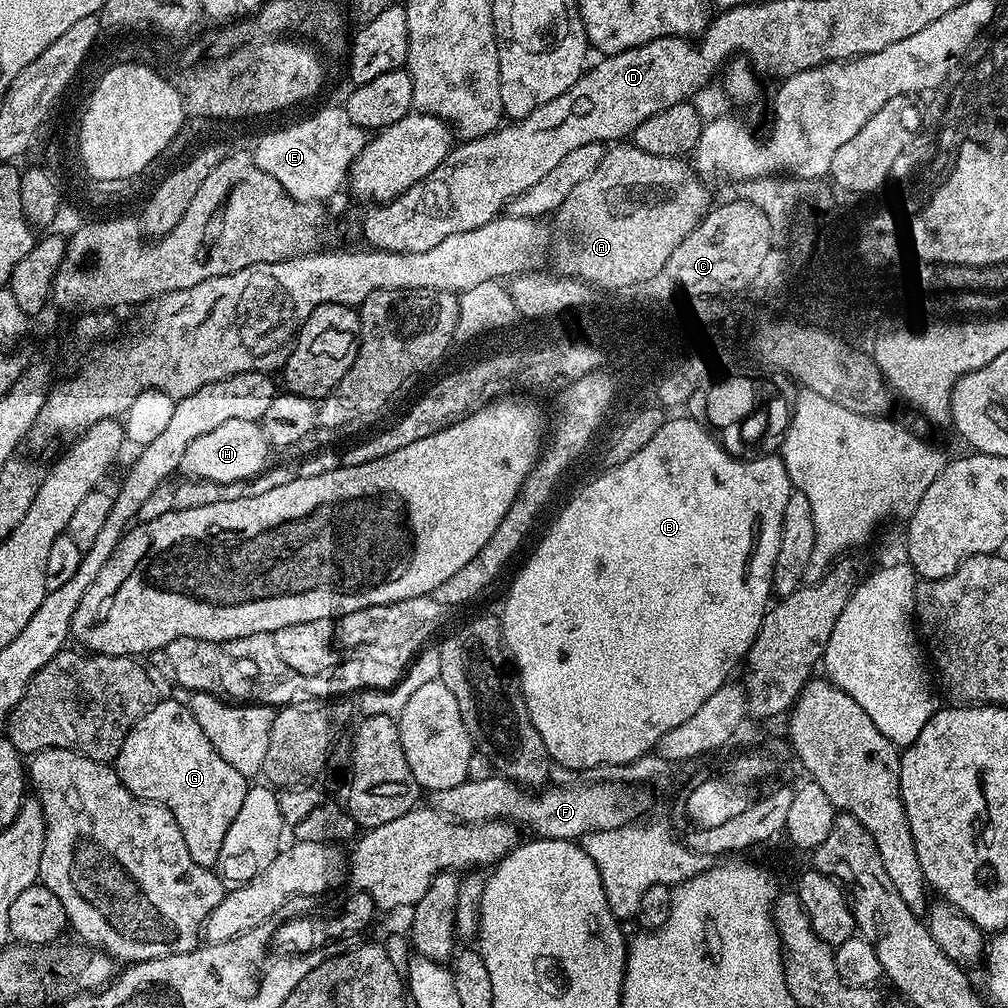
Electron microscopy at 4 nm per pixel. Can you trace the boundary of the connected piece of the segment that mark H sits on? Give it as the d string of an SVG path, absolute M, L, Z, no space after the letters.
M230 418L214 430L206 430L202 438L194 438L182 454L179 475L194 480L213 480L219 484L250 480L269 467L270 445L263 427L257 421L246 418Z

